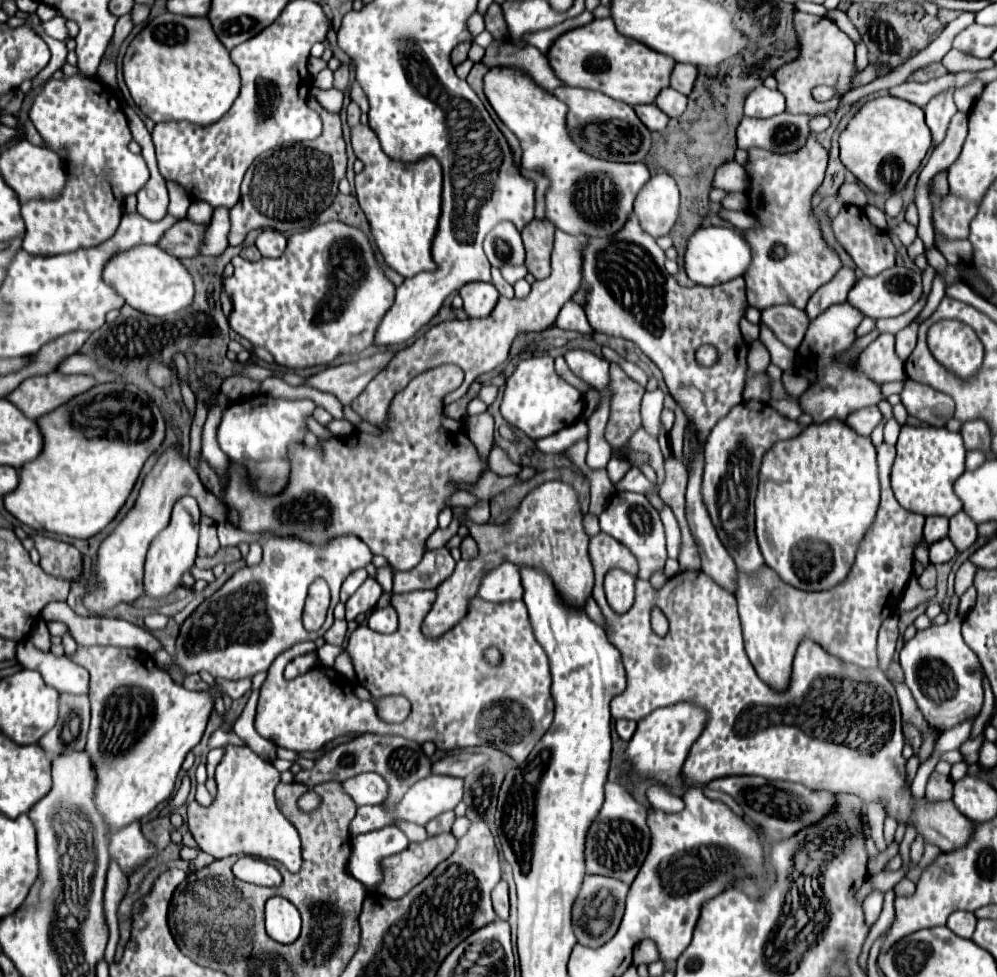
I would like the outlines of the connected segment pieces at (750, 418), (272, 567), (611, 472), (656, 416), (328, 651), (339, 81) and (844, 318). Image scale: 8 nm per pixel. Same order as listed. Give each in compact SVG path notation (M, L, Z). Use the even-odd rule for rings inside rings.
M750 400L750 404L738 404L724 416L724 420L718 420L718 424L712 428L708 434L706 446L704 446L704 456L706 456L706 466L704 466L704 478L702 478L702 496L704 504L710 512L710 518L716 526L716 532L734 558L736 566L744 572L752 572L764 564L764 558L758 550L756 534L754 534L754 498L758 490L758 476L760 476L760 466L762 466L762 456L780 440L790 440L802 432L802 426L794 420L788 420L786 416L778 414L774 408L768 404L760 404L756 400Z
M354 534L336 536L326 542L310 542L298 536L272 536L262 544L262 548L264 548L264 558L260 564L238 570L216 594L206 598L194 610L194 614L186 618L186 622L180 628L180 636L176 640L176 660L170 670L170 676L174 680L182 682L184 672L194 674L200 670L212 674L214 678L222 678L222 680L244 680L244 678L256 676L258 672L266 672L270 664L274 662L274 658L286 648L290 648L292 644L302 642L302 640L316 640L326 634L326 630L334 622L332 610L340 600L342 582L346 580L350 572L364 568L368 562L372 562L370 548L366 548L366 544L358 540L358 536ZM318 576L322 576L328 582L330 592L332 592L332 602L330 602L330 610L328 610L328 618L324 626L318 632L308 632L302 626L302 608L304 608L308 586Z
M612 458L612 460L608 462L608 466L606 466L608 476L610 476L610 480L612 480L612 482L622 480L622 478L624 478L624 474L628 472L628 468L630 468L628 460L620 460L620 458Z
M654 390L654 392L644 394L644 400L642 400L642 428L652 438L660 436L662 406L664 406L664 392L662 390Z
M324 644L317 649L318 657L325 667L332 667L336 657L344 650L343 646L332 646L332 644Z
M342 62L342 64L340 64L340 68L334 72L334 86L336 86L336 88L346 90L348 80L350 80L350 66Z
M848 302L830 306L826 312L822 312L822 316L810 322L806 338L796 350L796 370L800 372L800 376L806 376L810 380L810 388L800 396L800 406L806 414L814 418L816 424L822 424L832 418L844 420L852 412L864 406L876 406L880 400L884 400L884 396L880 394L880 384L870 382L864 374L856 372L856 364L842 366L836 362L836 356L852 346L856 338L854 330L860 326L862 320L864 314Z

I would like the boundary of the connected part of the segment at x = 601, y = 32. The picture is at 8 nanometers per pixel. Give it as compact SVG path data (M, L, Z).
M612 18L592 20L582 28L562 34L558 42L552 44L548 62L566 86L598 90L630 106L654 104L656 96L670 86L670 72L674 70L674 60L670 56L654 52L648 46L622 36Z

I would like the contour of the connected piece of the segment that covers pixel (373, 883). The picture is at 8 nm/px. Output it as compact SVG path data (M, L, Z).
M386 826L359 835L351 840L347 869L370 892L376 892L378 884L382 882L382 860L406 850L408 844L408 836L398 826Z

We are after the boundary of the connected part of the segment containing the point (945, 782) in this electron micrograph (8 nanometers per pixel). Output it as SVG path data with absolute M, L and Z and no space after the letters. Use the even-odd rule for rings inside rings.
M932 772L928 786L926 786L926 800L944 802L944 800L952 800L952 794L954 794L954 782L940 776L938 772Z

